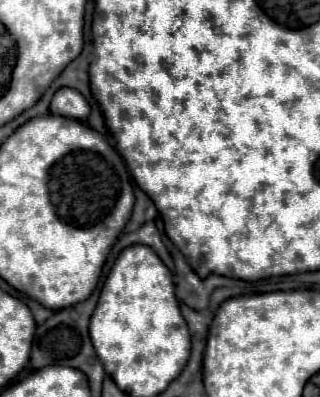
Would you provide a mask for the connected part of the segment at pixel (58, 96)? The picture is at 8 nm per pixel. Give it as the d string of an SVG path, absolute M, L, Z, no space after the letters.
M59 88L51 100L49 112L75 118L75 120L85 120L89 116L89 104L77 90Z

